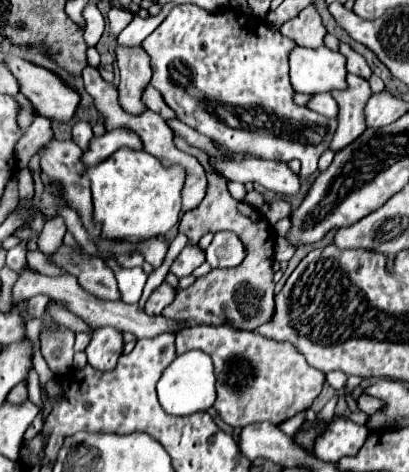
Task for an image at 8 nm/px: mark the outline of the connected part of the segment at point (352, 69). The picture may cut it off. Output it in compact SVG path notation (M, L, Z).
M341 43L341 45L339 45L339 53L343 53L343 55L347 57L347 71L349 71L349 73L359 75L359 77L363 77L363 79L369 79L369 77L371 77L371 69L369 69L369 65L365 63L365 59L363 59L359 53L355 53L349 45Z

